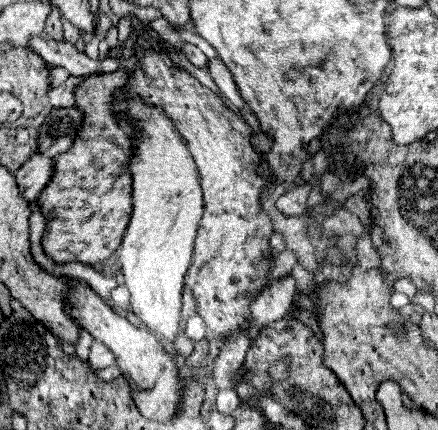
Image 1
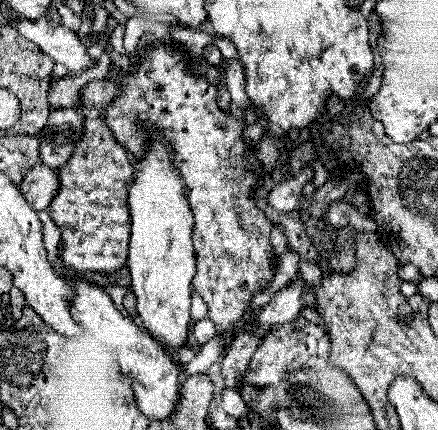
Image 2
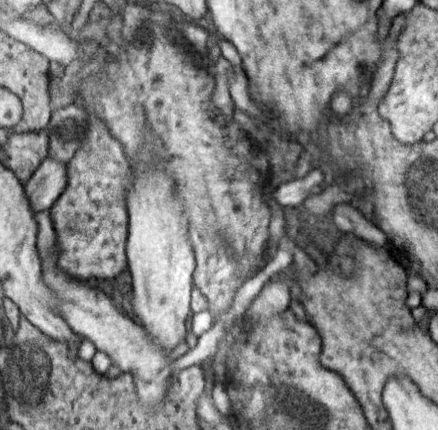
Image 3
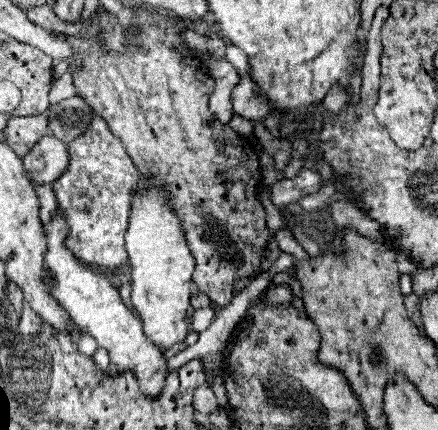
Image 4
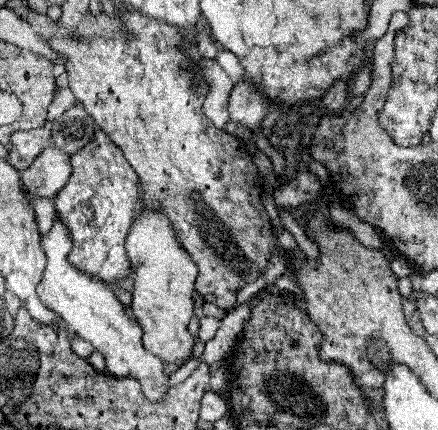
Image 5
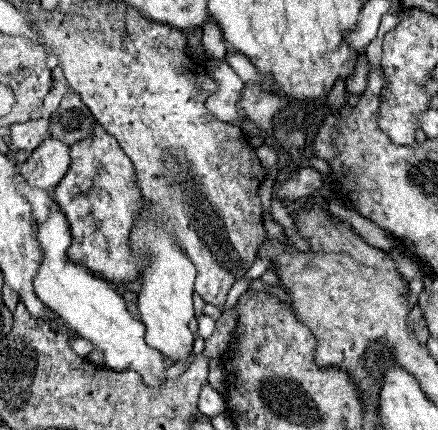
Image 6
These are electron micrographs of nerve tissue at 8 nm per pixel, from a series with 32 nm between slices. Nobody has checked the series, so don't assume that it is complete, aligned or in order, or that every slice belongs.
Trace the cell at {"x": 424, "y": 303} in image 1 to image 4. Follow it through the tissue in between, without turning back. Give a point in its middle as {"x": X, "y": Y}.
{"x": 425, "y": 281}

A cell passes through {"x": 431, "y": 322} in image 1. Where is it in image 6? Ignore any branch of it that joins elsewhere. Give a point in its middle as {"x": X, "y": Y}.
{"x": 435, "y": 308}

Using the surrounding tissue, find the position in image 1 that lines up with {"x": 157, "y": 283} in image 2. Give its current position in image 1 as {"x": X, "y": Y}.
{"x": 149, "y": 278}

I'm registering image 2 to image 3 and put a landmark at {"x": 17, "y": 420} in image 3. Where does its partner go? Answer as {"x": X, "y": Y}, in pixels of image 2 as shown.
{"x": 7, "y": 404}

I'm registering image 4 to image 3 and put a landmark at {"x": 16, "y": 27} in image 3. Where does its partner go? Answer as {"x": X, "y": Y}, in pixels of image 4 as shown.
{"x": 21, "y": 29}

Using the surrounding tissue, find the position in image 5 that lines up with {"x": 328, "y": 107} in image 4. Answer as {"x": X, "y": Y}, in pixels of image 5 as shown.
{"x": 326, "y": 107}

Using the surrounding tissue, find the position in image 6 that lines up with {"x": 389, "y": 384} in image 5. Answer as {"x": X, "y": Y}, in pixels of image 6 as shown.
{"x": 387, "y": 390}

